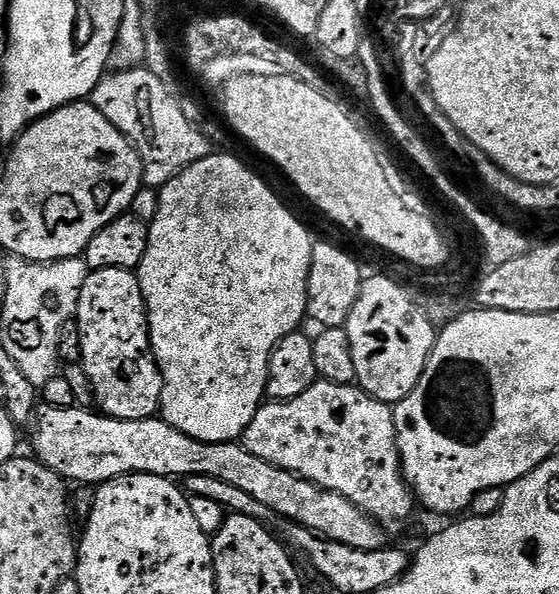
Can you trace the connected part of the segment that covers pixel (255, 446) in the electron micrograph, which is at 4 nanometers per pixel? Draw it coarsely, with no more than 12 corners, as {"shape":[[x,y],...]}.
{"shape":[[318,381],[262,402],[247,453],[382,525],[415,496],[393,407]]}

